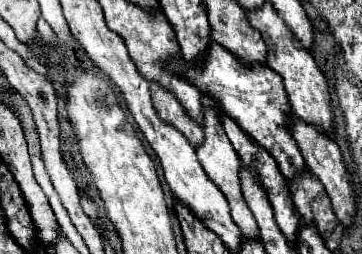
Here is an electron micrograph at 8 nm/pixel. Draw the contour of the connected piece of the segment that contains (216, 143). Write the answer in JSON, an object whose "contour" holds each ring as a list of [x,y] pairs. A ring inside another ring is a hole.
{"contour":[[[202,107],[202,115],[204,115],[204,143],[200,143],[200,147],[196,149],[198,151],[198,161],[202,165],[202,169],[206,171],[206,175],[210,177],[210,181],[226,195],[228,199],[228,205],[230,205],[230,213],[232,213],[232,219],[234,223],[240,227],[242,235],[244,237],[258,237],[258,225],[256,225],[256,219],[252,215],[252,211],[248,209],[244,197],[242,197],[242,191],[240,191],[240,179],[238,179],[238,167],[240,167],[240,159],[232,147],[232,143],[228,143],[228,135],[224,131],[224,125],[222,125],[222,117],[220,117],[220,111],[214,109],[214,107]]]}

